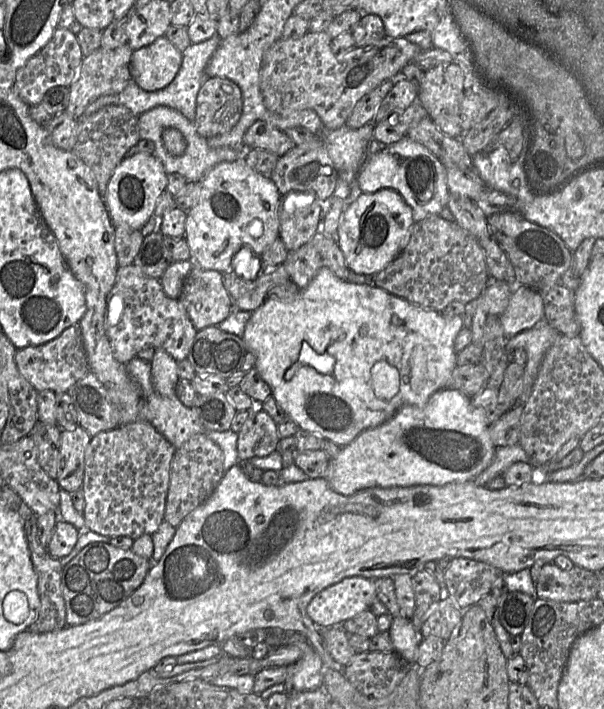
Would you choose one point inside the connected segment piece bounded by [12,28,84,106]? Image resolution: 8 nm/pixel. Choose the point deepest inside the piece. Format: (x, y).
(57, 63)

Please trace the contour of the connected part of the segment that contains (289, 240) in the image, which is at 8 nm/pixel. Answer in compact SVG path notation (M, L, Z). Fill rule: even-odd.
M314 192L282 195L278 206L279 238L288 251L308 243L317 232L321 219L321 200Z

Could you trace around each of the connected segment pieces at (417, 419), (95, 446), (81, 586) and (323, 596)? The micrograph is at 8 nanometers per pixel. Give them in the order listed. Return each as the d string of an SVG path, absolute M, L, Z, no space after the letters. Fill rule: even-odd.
M452 389L435 392L424 406L406 404L385 423L360 433L351 443L341 447L338 456L331 460L329 475L325 478L330 487L343 496L373 487L411 487L417 485L443 486L474 480L492 462L496 447L490 437L490 425L484 413L475 407L471 398Z
M137 421L126 425L119 425L115 429L103 431L93 436L85 451L85 470L81 487L85 497L85 507L82 513L85 519L85 529L111 538L128 536L133 540L144 534L154 534L160 524L164 521L166 498L170 481L170 469L175 450L176 448L174 448L174 446L162 434L160 434L151 423L147 421Z
M98 542L84 547L61 574L61 591L65 601L66 625L77 626L100 618L127 599L144 581L152 567L151 560L131 551Z
M346 577L317 593L307 606L307 614L319 627L337 626L369 610L375 600L374 579Z

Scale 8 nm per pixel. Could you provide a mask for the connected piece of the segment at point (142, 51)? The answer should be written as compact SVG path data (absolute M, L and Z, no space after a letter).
M165 36L134 50L130 60L132 79L145 91L158 91L169 85L182 63L180 52Z

